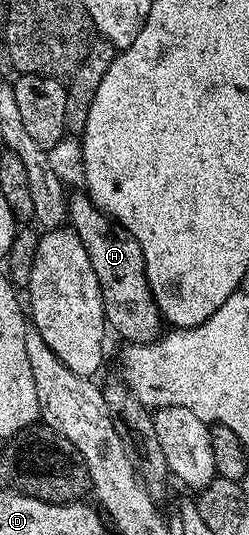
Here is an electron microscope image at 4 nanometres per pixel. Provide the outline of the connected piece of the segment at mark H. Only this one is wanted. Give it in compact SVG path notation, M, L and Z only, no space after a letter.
M85 192L69 195L68 222L76 236L80 236L80 244L84 244L88 260L92 260L96 280L100 280L100 296L107 327L113 333L115 330L126 344L157 340L164 330L162 314L154 303L154 294L150 291L149 280L146 279L146 254L137 237L107 216Z

